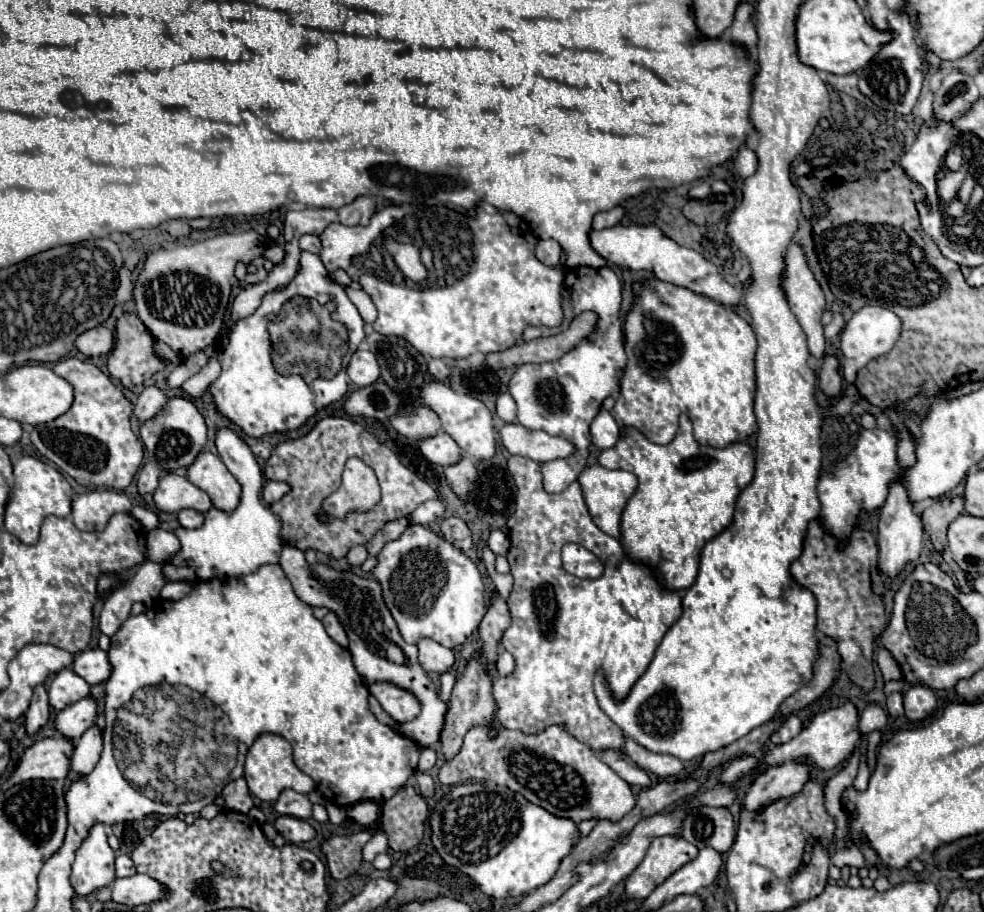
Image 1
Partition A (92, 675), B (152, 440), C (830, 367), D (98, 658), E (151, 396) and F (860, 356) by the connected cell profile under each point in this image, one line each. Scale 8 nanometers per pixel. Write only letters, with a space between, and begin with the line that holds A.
A D
B
C
E
F

